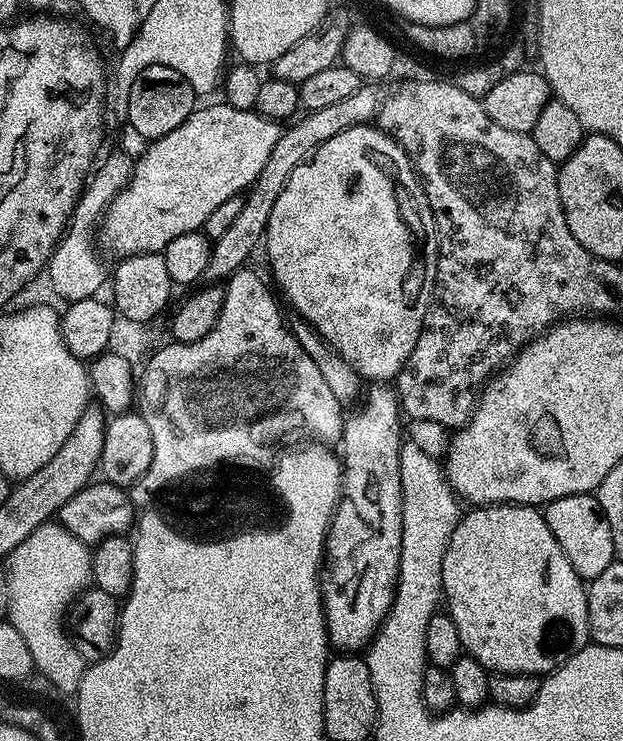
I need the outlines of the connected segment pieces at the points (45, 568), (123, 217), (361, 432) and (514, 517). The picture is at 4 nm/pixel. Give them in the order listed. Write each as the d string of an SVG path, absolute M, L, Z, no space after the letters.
M59 522L38 526L26 542L6 557L8 564L7 623L22 634L37 673L41 672L60 692L75 693L80 687L86 662L72 645L66 631L66 609L73 599L89 587L92 578L92 554L84 544Z
M225 102L197 107L170 134L151 141L135 161L128 184L108 204L98 228L98 240L116 255L133 256L139 252L163 253L164 247L178 234L190 234L203 229L206 218L234 196L247 193L262 174L274 142L278 142L282 128L275 120L267 120L253 109L236 109Z
M376 382L372 388L363 393L362 403L351 413L344 417L344 430L338 448L342 453L342 475L340 478L340 501L336 504L336 509L332 515L332 524L328 528L328 541L324 544L324 559L322 561L322 579L320 582L320 597L324 599L324 624L328 627L328 642L333 649L344 654L356 654L367 649L376 637L376 631L386 618L390 606L396 597L396 579L398 578L398 562L400 561L400 546L402 544L402 506L404 505L404 495L402 494L402 474L400 473L400 446L402 443L402 409L396 399L395 387L384 382Z
M490 504L473 507L471 511L469 516L468 513L461 515L454 534L445 543L442 558L442 582L444 583L442 596L446 601L448 615L451 616L454 626L458 626L461 649L467 655L474 657L482 667L488 669L489 673L514 672L543 677L589 643L588 594L585 581L581 580L578 574L574 574L574 566L566 562L566 554L562 554L562 546L558 546L554 534L550 534L550 526L546 526L543 511L539 507L527 504Z

